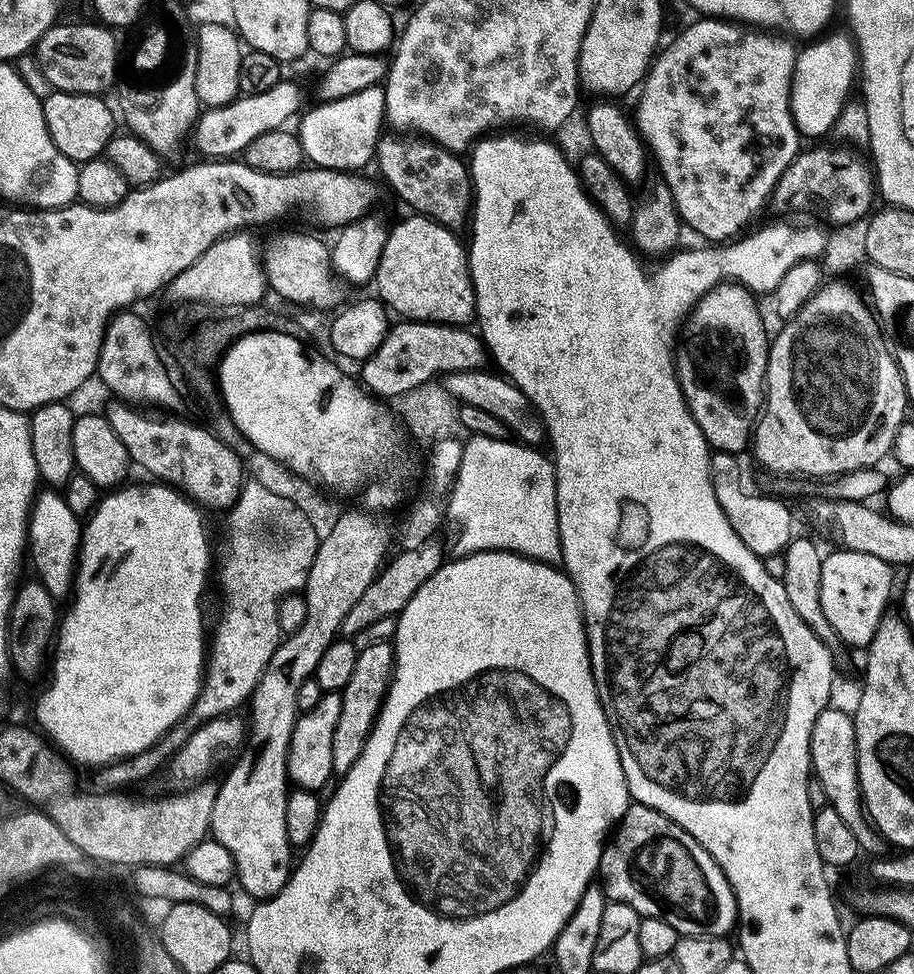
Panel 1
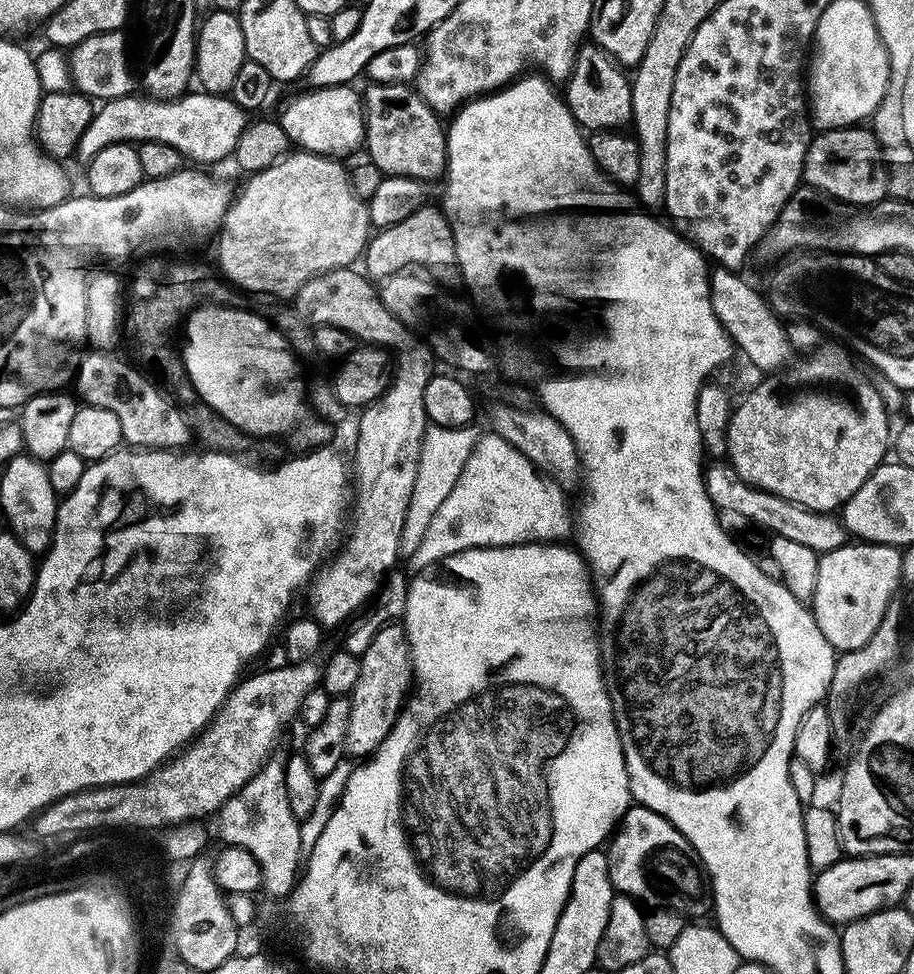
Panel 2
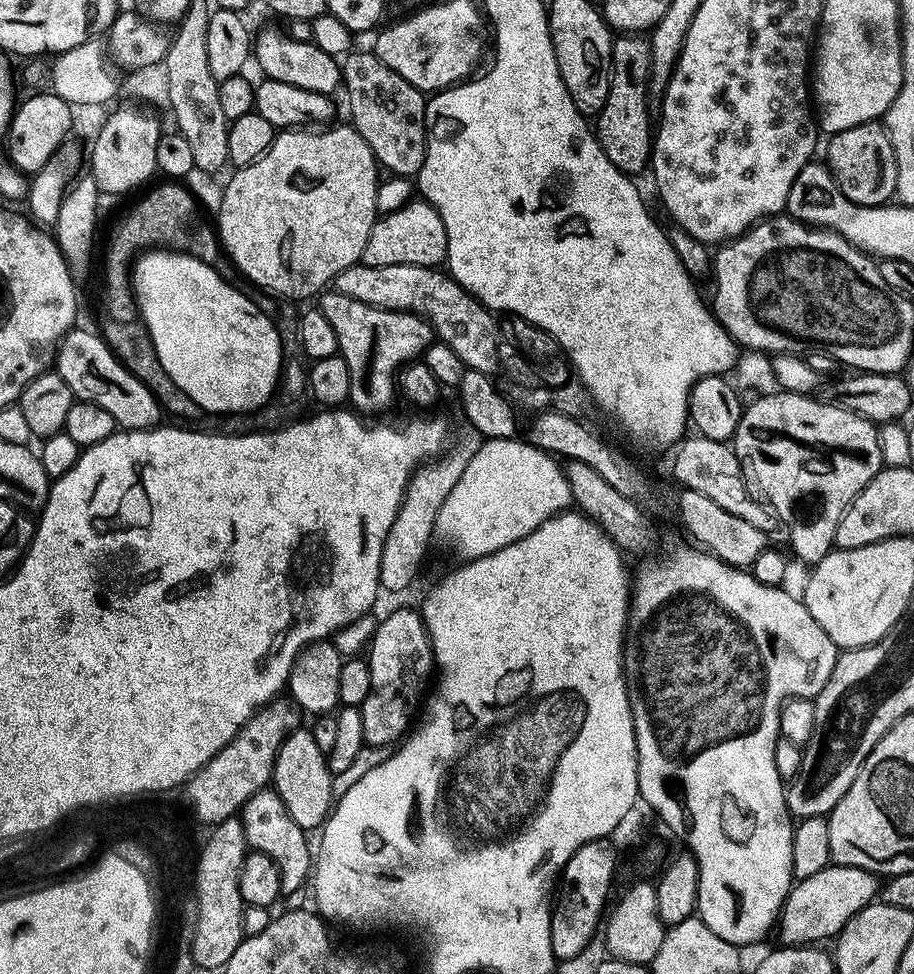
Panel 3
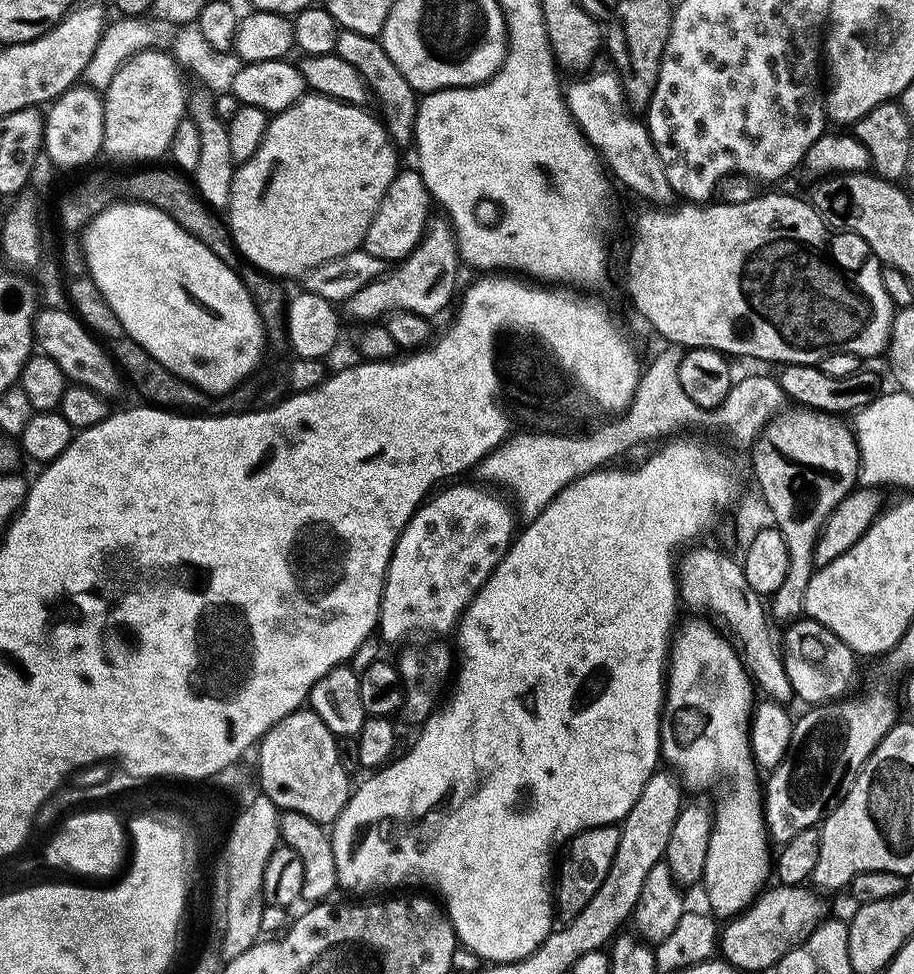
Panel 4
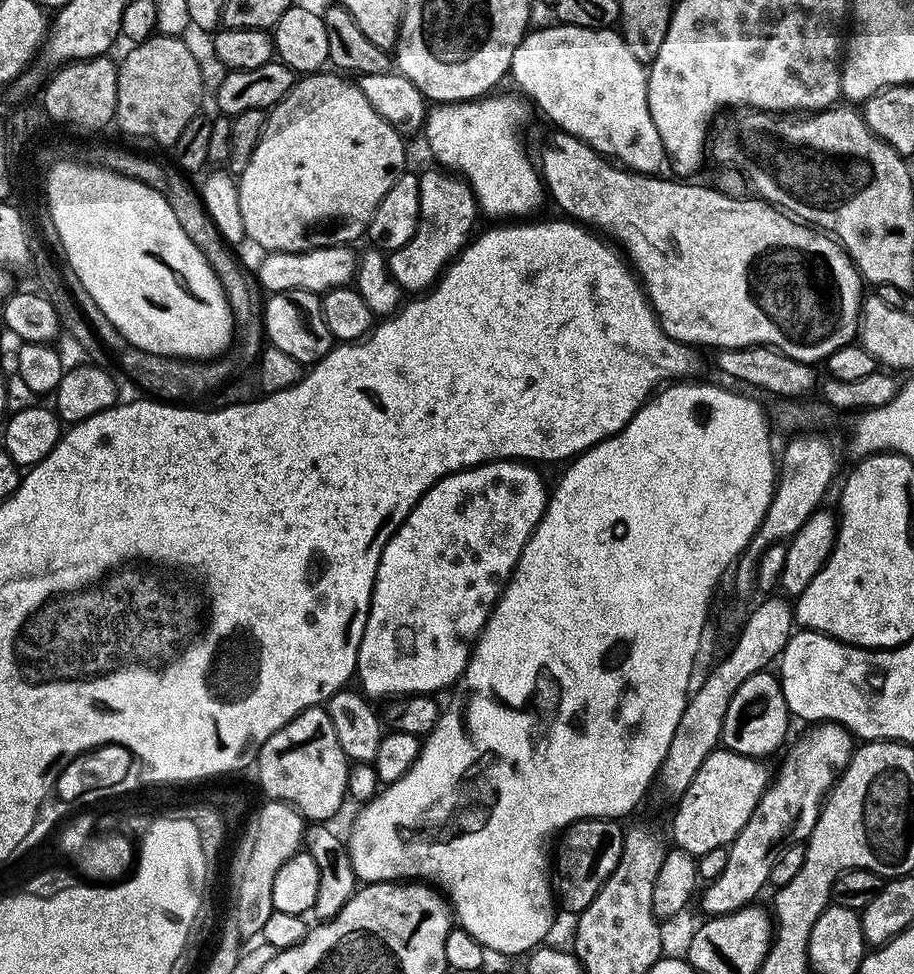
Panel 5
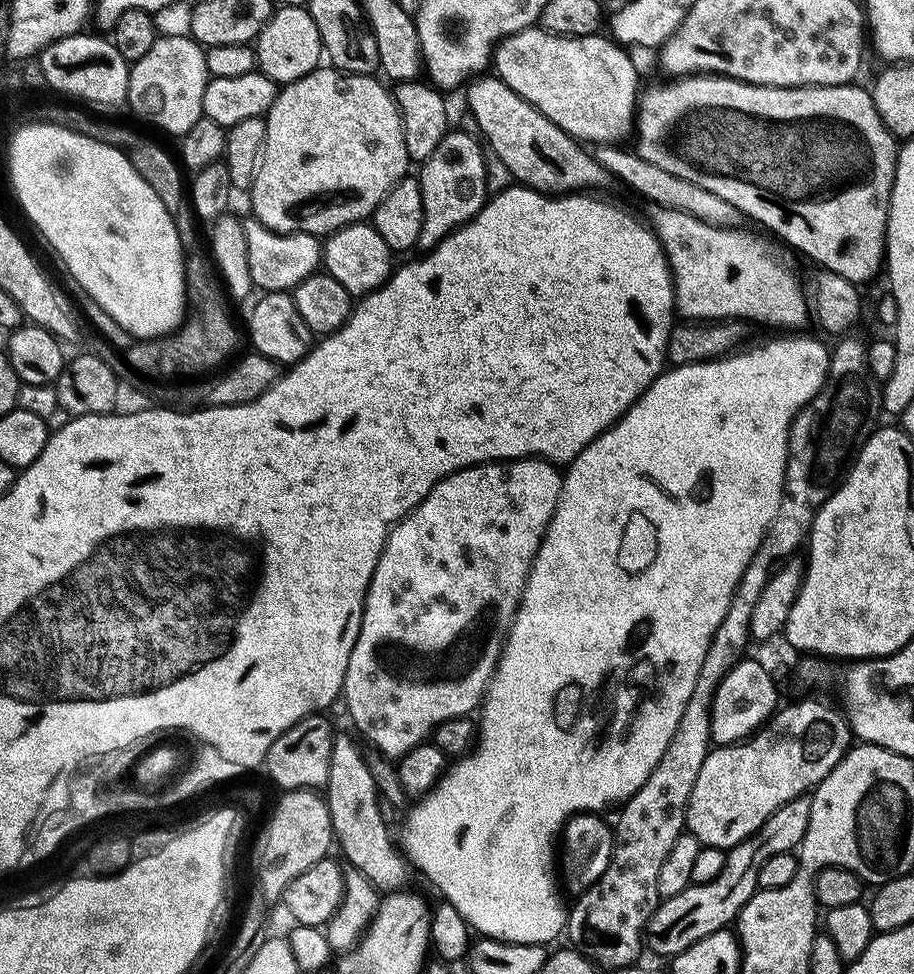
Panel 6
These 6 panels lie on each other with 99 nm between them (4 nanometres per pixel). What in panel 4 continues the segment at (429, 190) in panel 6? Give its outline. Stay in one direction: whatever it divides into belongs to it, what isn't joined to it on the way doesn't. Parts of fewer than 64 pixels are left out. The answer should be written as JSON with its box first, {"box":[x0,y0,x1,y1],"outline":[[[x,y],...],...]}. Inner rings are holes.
{"box":[359,219,462,318],"outline":[[[433,219],[428,225],[427,233],[424,241],[412,251],[412,255],[399,265],[400,268],[396,273],[385,275],[360,293],[359,303],[369,304],[372,308],[388,308],[387,310],[395,310],[397,312],[413,312],[414,315],[421,318],[427,316],[436,316],[439,312],[444,312],[457,299],[456,283],[460,280],[460,268],[462,269],[462,261],[460,259],[460,243],[456,240],[456,230],[447,219]]]}

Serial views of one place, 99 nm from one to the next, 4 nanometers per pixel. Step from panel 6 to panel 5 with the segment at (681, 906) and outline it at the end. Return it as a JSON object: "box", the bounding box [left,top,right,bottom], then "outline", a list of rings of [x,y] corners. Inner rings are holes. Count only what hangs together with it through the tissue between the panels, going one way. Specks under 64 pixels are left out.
{"box":[702,722,854,917],"outline":[[[838,722],[831,723],[810,729],[796,745],[793,743],[787,749],[788,757],[780,773],[777,776],[775,773],[769,783],[758,810],[754,810],[742,834],[738,834],[736,841],[727,849],[724,871],[713,879],[716,881],[708,889],[703,889],[702,900],[704,896],[704,908],[709,917],[729,916],[755,905],[764,887],[767,889],[772,883],[772,871],[780,853],[789,846],[803,845],[812,837],[814,826],[818,826],[818,818],[836,781],[851,766],[854,755],[851,731]]]}

